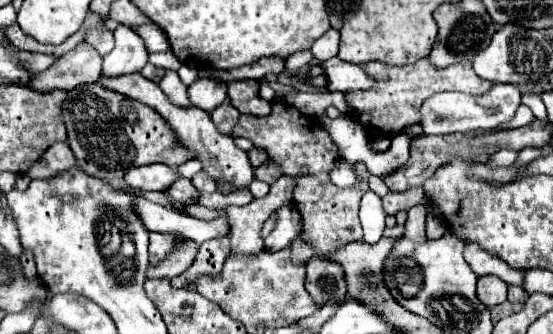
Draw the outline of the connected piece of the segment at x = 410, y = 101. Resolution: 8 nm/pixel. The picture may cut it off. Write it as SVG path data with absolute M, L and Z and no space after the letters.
M423 58L411 66L385 66L381 62L367 62L363 66L363 70L367 72L367 76L371 76L375 80L375 86L371 86L369 90L347 90L345 92L345 100L349 104L349 108L357 114L357 122L365 128L367 134L375 136L377 134L385 134L385 136L393 136L403 132L407 126L411 124L419 124L421 122L421 104L431 98L437 92L467 92L467 94L475 94L481 96L485 92L491 90L493 82L483 80L475 74L475 70L471 68L471 62L459 62L455 66L449 68L435 68L431 66L429 58Z

